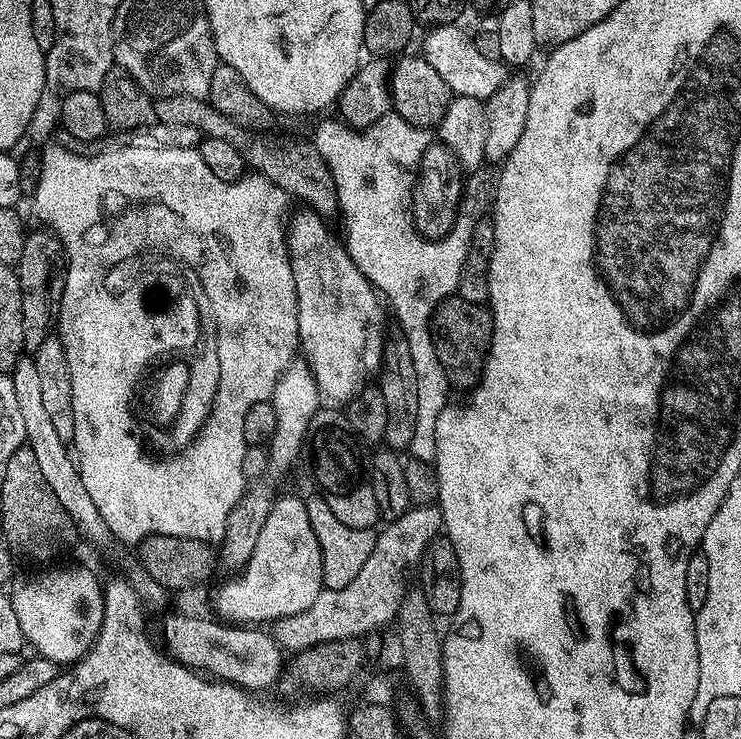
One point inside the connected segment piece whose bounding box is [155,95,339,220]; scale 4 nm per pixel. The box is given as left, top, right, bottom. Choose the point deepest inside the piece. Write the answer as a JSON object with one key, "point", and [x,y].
{"point":[297,167]}

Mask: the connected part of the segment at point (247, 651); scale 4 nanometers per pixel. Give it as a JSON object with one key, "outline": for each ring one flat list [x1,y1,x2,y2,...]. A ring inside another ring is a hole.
{"outline":[[168,616,160,628,164,639,162,648,167,655,185,668,237,684,239,688,260,690,277,683,282,671,281,649,267,631,256,626,233,626,219,619,207,620,204,616]]}

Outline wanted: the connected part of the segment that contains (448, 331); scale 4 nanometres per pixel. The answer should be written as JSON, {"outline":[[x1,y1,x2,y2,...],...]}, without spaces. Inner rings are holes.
{"outline":[[455,297,452,303,441,308,436,319,436,340,438,359,442,370,446,374,449,385,453,389,465,388,471,390,480,382,484,373,484,361,488,358,488,351,492,345,492,314,484,304,472,307,461,304]]}

